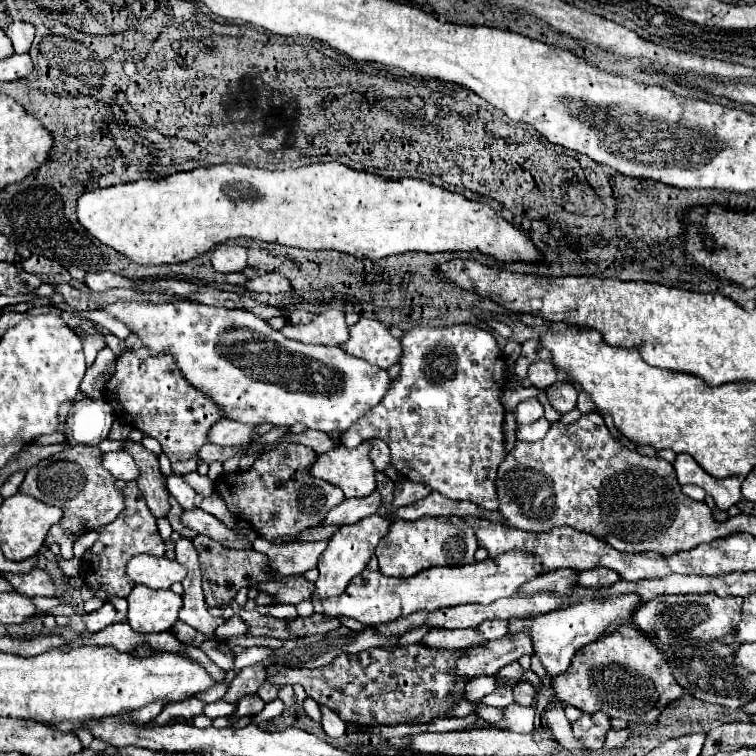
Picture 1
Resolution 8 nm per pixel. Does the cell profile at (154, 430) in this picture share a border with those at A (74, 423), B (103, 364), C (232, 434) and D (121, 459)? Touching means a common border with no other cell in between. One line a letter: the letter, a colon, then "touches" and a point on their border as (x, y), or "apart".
A: touches (111, 407)
B: touches (109, 378)
C: touches (210, 428)
D: apart

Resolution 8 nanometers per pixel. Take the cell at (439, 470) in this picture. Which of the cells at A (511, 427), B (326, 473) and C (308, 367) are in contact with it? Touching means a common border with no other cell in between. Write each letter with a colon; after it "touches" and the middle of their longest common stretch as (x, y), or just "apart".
A: touches (503, 432)
B: touches (352, 447)
C: touches (370, 408)

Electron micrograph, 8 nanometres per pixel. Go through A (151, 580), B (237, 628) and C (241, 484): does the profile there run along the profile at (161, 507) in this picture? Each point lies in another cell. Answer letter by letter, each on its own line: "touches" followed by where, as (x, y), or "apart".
A: apart
B: apart
C: apart

